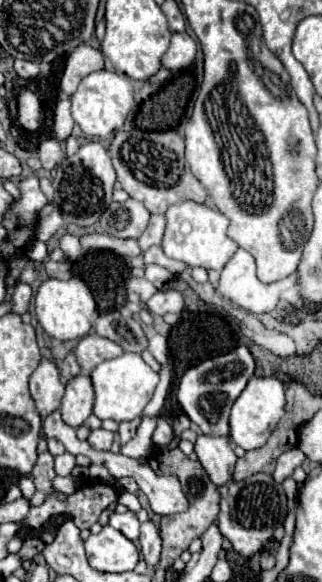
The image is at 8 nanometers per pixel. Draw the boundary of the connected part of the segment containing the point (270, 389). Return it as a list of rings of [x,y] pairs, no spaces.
[[[252,376],[232,406],[230,414],[230,438],[244,450],[262,448],[270,436],[274,412],[284,412],[284,384],[276,376]]]

